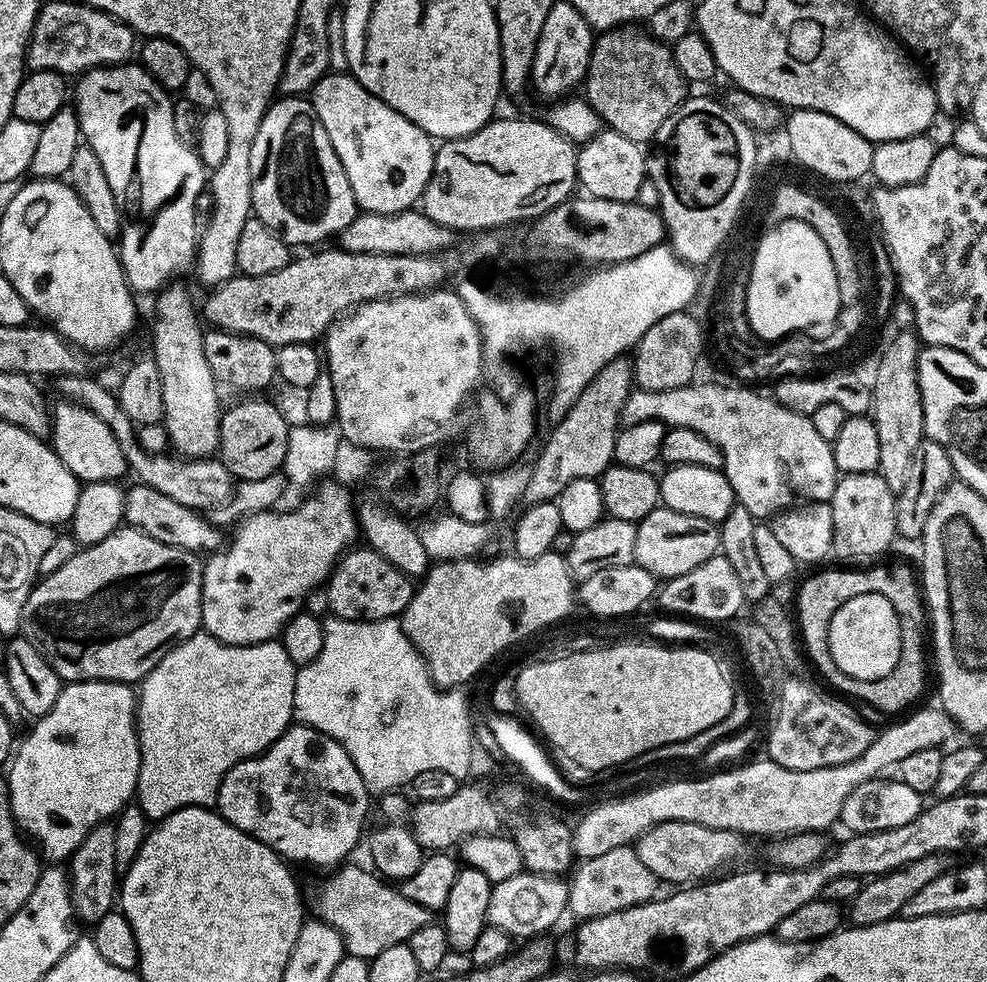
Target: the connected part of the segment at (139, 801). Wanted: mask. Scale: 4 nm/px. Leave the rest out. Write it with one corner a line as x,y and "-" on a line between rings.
201,630
195,636
191,636
186,642
174,646
150,670
150,674
139,681
138,699
136,702
136,733
140,743
140,769
138,770
138,782
136,783
135,803
144,811
149,821
159,822
170,814
174,814
183,808
207,808
211,809
218,798
220,783
224,776
238,762
250,759
251,756
258,756
266,751
273,742
293,723
292,707
294,706
294,682
296,681
297,665
290,662
290,654
286,654
283,643
275,639
263,640
260,644
234,644
218,640
208,635
207,631

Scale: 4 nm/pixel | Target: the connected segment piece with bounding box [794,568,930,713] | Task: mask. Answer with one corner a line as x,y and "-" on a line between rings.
832,568
829,572
816,572
801,586
800,593
796,596
794,616
798,621
798,636
811,667
815,671
817,668
837,688
837,690
835,689
837,693
843,694
853,701
865,700
870,707
877,708
880,712
901,711
900,713
903,713
905,710
911,709
917,703
915,700
924,692
924,683
928,680
928,668
930,672
929,661
928,664
924,661
922,645
901,643
900,653
903,654
904,660
898,658
898,666
894,666
894,670
890,670
890,674
886,674
886,678
877,680
850,678
850,674
842,674
842,670
838,670
838,666
834,666
834,658
830,654
830,642
828,641
828,620
834,618
836,611
846,601
844,599
844,576
840,576
840,568

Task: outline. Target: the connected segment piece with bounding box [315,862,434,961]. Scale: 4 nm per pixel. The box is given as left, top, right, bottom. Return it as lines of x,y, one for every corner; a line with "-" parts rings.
345,862
329,871
328,880
322,881
316,892
315,915
338,930
347,955
373,960
382,954
382,950
405,943
414,930
422,930
422,926
433,923
434,913
431,910
418,906
418,902
410,902
399,887
393,886
375,871
352,863

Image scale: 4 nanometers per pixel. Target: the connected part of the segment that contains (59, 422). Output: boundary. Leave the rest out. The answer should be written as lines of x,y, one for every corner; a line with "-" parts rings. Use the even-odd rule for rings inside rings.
60,402
51,409
52,431
50,447
62,458
66,470
74,474
84,484
94,482
120,482
123,476
129,475
126,454
122,454
122,446
118,446
118,438
110,434
110,426
106,422
98,422
98,414
89,408
71,402

